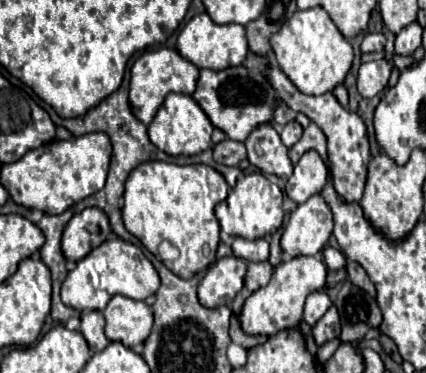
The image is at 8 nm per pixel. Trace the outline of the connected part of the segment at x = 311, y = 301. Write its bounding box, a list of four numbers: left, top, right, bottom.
[304,292,332,326]

